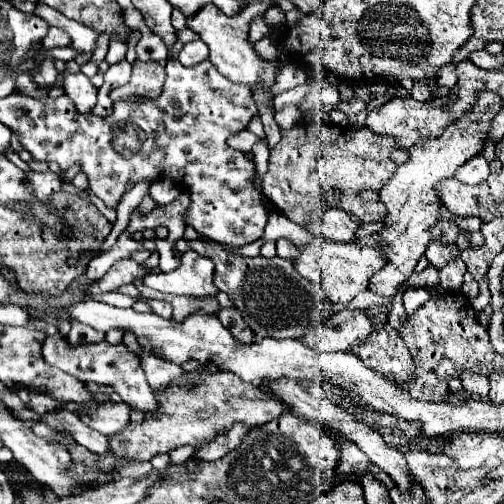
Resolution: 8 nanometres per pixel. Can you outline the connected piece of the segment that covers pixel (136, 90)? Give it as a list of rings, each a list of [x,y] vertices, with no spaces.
[[[165,60],[161,62],[141,62],[133,64],[131,80],[111,92],[111,100],[135,100],[135,98],[157,98],[165,82]]]

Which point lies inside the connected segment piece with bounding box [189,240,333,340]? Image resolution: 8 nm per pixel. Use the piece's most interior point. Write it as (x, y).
(278, 303)

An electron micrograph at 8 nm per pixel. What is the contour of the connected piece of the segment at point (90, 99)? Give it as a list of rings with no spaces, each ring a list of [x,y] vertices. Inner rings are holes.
[[[65,72],[63,88],[65,88],[65,94],[75,102],[79,112],[91,112],[93,110],[97,90],[95,90],[95,86],[89,82],[89,78],[85,74]]]

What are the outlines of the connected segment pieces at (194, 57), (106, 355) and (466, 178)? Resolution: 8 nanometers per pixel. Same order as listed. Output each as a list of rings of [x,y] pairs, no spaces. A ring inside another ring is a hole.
[[[195,40],[195,42],[189,42],[189,44],[183,46],[183,50],[181,50],[181,54],[177,56],[177,60],[179,60],[181,64],[185,64],[185,66],[193,66],[193,64],[205,60],[207,54],[209,54],[207,44],[201,42],[201,40]]]
[[[55,334],[55,336],[45,338],[41,354],[43,354],[45,362],[49,362],[51,366],[55,366],[55,368],[59,368],[59,370],[63,370],[75,378],[81,378],[83,382],[95,382],[95,384],[111,386],[113,392],[119,394],[121,400],[127,402],[131,408],[137,408],[141,412],[157,410],[157,400],[153,396],[153,390],[149,388],[145,372],[141,370],[139,356],[135,352],[131,352],[123,342],[109,344],[107,340],[101,340],[95,344],[71,346],[67,342],[67,338]]]
[[[479,154],[479,158],[471,158],[469,162],[465,162],[465,164],[457,170],[455,178],[461,180],[463,184],[481,184],[483,180],[487,180],[489,174],[491,174],[489,162]]]

